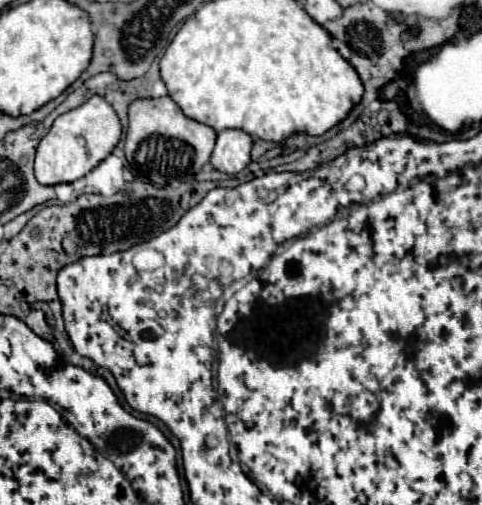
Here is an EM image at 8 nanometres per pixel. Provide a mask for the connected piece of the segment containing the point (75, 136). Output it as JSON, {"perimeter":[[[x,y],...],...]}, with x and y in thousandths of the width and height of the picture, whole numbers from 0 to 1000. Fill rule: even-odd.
{"perimeter":[[[191,190],[170,210],[120,230],[104,253],[104,261],[87,273],[79,301],[75,301],[75,356],[83,364],[129,364],[154,360],[178,349],[191,333],[199,333],[249,281],[253,273],[253,246],[241,230],[237,214],[212,194]]]}

